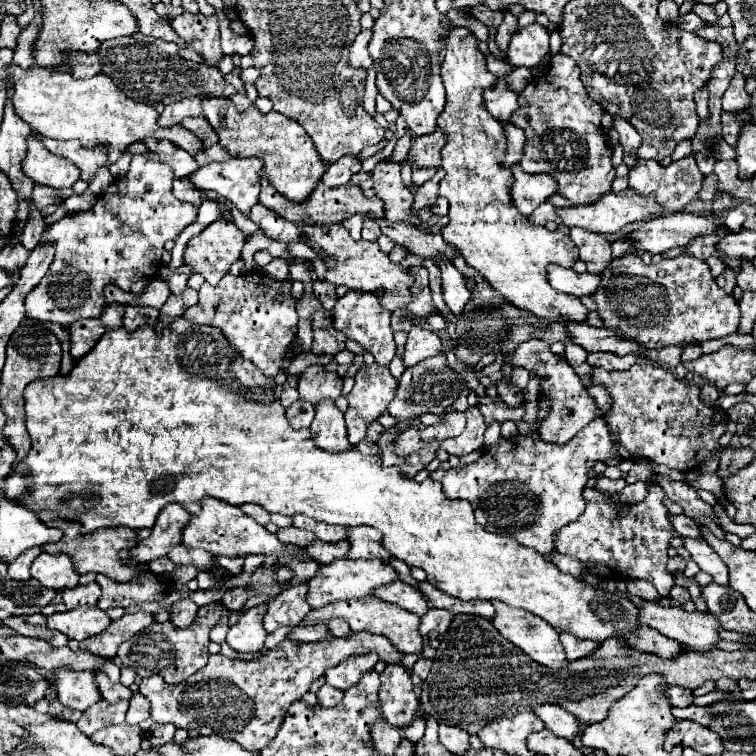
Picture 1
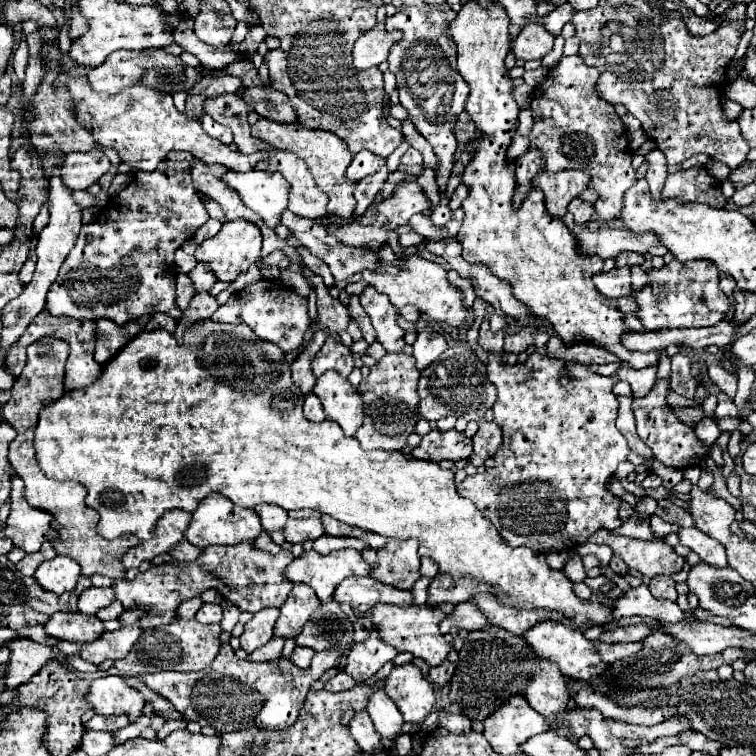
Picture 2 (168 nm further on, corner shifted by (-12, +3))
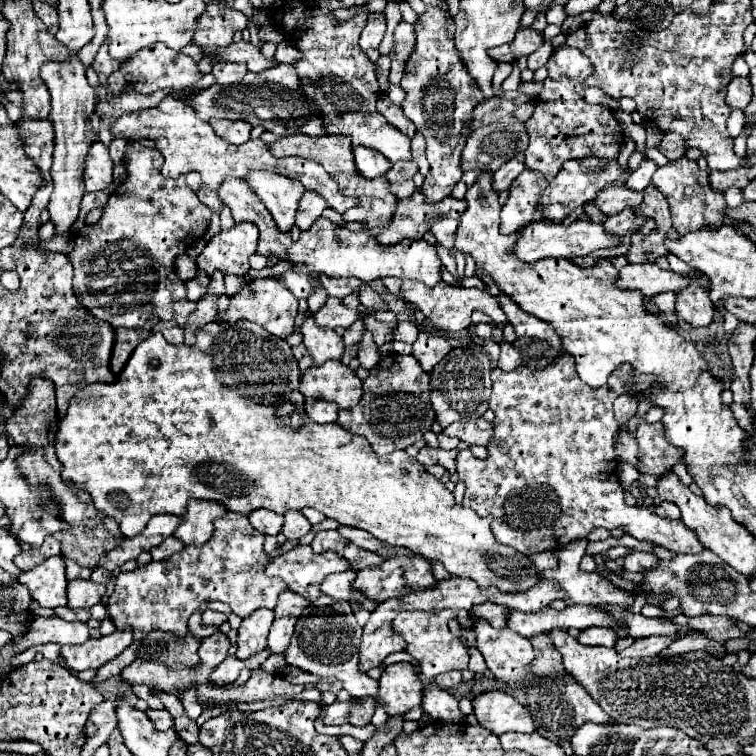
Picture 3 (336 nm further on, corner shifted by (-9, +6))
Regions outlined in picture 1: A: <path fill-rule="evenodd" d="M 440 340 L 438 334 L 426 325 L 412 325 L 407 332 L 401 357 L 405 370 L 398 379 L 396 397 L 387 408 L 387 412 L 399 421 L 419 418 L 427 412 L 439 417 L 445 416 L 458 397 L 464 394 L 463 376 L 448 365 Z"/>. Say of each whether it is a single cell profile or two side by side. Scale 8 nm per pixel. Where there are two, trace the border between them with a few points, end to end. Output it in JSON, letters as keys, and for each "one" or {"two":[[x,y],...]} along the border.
{"A":{"two":[[442,351],[423,359],[405,368]]}}

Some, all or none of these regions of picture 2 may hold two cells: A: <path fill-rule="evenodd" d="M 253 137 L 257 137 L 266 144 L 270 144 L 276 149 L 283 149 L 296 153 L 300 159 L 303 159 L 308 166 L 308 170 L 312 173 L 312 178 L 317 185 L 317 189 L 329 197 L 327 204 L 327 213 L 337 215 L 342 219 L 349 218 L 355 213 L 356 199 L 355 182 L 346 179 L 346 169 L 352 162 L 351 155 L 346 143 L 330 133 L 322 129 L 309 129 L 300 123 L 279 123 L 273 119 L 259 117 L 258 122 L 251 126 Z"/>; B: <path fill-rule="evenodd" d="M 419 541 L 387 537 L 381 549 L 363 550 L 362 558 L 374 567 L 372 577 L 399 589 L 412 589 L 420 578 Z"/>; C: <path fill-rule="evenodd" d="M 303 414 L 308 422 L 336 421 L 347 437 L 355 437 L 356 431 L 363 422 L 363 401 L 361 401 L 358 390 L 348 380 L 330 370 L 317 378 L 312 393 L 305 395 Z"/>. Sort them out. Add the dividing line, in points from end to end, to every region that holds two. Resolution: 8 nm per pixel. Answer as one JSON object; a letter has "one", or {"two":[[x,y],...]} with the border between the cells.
{"A":"one","B":"one","C":{"two":[[312,393],[319,399],[326,419]]}}

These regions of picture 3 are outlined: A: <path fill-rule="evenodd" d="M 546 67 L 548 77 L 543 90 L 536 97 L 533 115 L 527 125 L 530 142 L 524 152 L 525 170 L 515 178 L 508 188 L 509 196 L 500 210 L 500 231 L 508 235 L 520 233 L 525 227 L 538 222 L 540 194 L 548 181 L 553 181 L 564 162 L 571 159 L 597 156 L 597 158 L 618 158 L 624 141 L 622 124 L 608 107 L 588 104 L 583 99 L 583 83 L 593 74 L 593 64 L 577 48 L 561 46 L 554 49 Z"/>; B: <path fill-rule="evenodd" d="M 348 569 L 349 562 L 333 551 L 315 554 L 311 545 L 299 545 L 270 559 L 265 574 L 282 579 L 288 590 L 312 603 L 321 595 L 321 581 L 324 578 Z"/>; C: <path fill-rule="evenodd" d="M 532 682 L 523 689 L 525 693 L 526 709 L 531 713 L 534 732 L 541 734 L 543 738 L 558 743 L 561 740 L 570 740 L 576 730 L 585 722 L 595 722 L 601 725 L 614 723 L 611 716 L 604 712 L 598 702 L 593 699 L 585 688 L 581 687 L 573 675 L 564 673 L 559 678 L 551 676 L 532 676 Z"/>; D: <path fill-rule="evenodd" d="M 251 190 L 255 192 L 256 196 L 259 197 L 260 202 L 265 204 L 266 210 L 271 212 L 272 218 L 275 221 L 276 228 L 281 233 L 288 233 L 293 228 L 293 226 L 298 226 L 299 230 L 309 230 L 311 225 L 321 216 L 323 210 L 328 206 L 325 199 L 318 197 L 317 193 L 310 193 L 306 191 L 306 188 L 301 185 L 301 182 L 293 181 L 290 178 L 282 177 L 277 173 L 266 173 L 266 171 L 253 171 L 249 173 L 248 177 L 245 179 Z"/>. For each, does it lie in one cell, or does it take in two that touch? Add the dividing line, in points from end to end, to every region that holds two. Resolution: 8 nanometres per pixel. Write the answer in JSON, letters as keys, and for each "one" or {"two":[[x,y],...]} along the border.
{"A":{"two":[[526,167],[535,169],[548,180]]},"B":"one","C":"one","D":{"two":[[305,190],[295,213],[296,223]]}}

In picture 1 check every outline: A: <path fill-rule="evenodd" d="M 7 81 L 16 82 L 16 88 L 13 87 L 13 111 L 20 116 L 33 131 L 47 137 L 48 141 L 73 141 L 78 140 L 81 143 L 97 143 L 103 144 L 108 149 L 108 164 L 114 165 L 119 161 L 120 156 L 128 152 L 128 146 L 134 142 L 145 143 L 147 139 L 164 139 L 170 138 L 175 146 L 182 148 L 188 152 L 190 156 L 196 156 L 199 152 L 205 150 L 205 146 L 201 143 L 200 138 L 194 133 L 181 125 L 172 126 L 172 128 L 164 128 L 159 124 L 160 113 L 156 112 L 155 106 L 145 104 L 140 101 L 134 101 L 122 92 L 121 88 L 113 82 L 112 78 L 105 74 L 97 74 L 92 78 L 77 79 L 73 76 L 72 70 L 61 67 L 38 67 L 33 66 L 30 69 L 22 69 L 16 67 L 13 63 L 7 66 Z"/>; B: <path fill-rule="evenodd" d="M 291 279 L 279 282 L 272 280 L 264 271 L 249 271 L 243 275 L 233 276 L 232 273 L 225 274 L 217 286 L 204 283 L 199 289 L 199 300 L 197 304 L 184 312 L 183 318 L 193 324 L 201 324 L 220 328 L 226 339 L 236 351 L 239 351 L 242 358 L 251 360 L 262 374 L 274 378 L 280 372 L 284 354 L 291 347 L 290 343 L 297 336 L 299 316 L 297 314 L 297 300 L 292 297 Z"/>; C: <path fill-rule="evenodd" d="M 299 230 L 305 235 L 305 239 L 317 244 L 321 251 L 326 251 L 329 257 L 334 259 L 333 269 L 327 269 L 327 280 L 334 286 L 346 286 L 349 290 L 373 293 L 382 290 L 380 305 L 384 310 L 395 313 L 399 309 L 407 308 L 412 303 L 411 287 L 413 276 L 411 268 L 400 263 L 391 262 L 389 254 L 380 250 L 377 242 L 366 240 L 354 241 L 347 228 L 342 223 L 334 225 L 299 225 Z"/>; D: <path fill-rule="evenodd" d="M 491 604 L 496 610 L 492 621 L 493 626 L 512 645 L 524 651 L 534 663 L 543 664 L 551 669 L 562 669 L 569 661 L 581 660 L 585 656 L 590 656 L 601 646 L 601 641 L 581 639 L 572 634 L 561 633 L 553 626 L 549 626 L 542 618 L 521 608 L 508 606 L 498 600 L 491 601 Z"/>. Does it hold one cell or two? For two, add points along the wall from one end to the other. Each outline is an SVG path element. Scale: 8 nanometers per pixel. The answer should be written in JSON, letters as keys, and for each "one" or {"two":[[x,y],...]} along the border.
{"A":"one","B":"one","C":"one","D":{"two":[[560,632],[559,641],[564,654],[569,660]]}}

